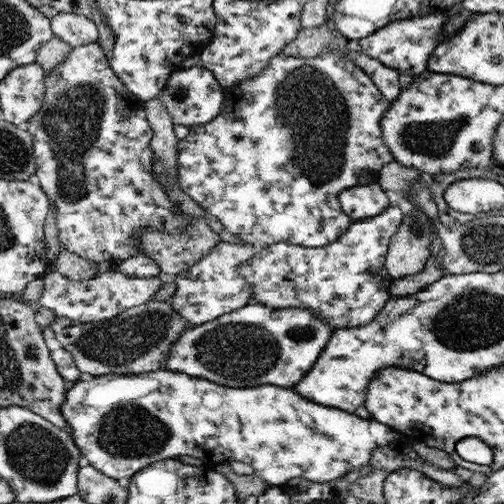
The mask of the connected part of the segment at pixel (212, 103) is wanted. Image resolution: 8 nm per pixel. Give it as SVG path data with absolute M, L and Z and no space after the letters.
M196 65L187 69L179 67L172 73L160 98L175 125L193 127L194 125L208 124L219 116L226 101L226 91L211 70Z

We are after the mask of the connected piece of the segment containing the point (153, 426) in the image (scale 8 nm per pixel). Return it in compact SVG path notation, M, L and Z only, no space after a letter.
M164 368L135 375L104 374L78 379L67 390L67 398L59 409L83 456L93 467L117 481L126 476L131 478L152 463L176 456L200 458L200 452L210 454L218 446L218 454L232 452L232 460L250 464L254 474L270 486L280 487L296 477L324 483L362 468L369 464L373 450L402 439L398 431L384 423L310 402L293 388L274 385L236 388Z

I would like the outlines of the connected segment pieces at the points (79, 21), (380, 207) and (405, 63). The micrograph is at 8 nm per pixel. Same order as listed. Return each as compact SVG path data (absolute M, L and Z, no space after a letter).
M64 12L51 18L51 30L54 36L62 38L70 46L84 46L97 42L98 30L96 23L87 16Z
M377 182L368 186L354 186L350 190L338 193L337 197L343 211L354 221L378 217L388 210L389 206L386 192Z
M443 11L426 16L416 16L408 20L394 21L370 36L362 38L360 40L362 50L400 73L405 72L411 75L423 73L428 71L427 60L434 54L436 46L447 39L442 35L442 27L449 17Z

